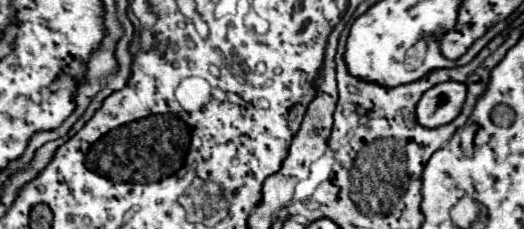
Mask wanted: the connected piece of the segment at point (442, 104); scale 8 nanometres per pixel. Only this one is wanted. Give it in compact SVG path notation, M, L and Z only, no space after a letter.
M446 81L430 87L416 107L416 119L424 127L440 127L462 111L466 101L466 85L458 81Z

